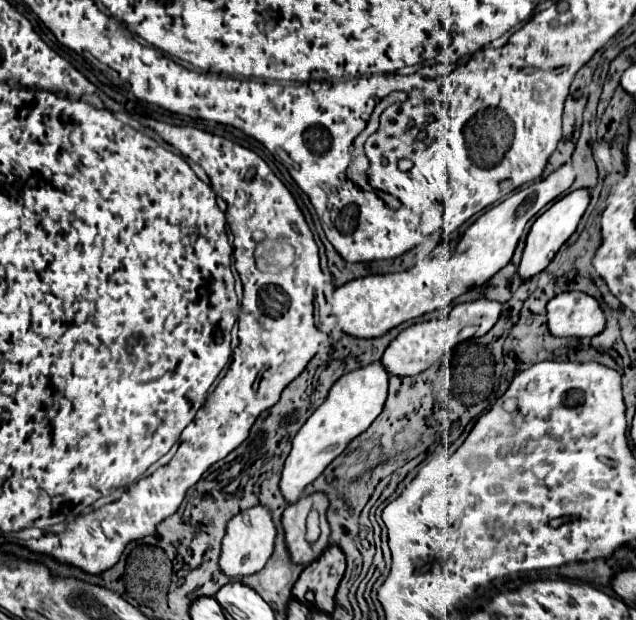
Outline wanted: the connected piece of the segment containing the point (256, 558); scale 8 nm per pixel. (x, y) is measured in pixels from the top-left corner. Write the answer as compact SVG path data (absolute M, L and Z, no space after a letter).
M256 505L256 507L250 507L246 511L238 513L236 517L232 517L228 521L226 537L222 539L222 553L220 553L220 561L218 561L220 571L230 579L258 573L272 555L274 537L276 537L276 527L274 527L274 523L270 519L270 511L266 507Z

